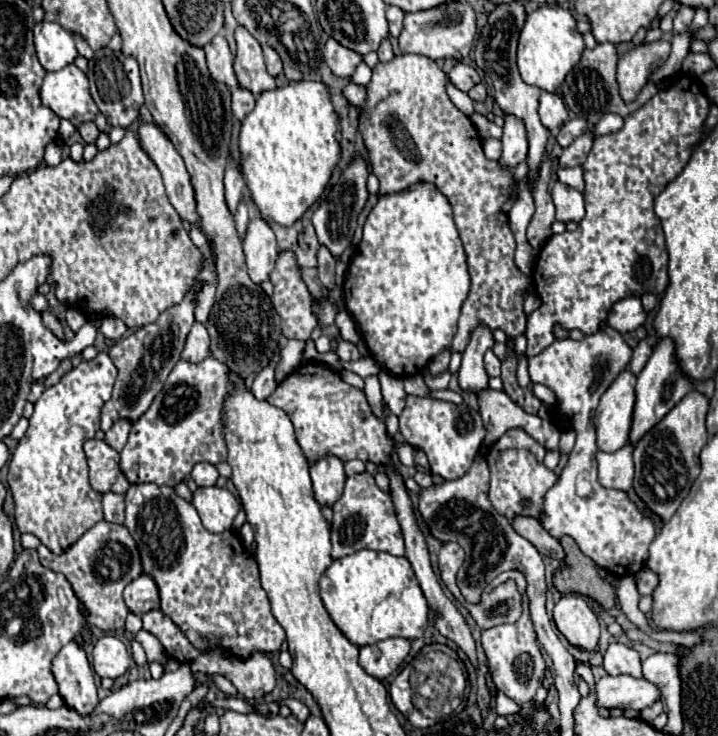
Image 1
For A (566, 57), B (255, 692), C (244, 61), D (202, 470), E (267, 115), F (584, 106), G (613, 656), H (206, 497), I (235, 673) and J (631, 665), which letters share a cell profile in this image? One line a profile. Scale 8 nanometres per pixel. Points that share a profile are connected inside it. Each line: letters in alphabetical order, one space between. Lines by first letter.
A
B I
C
D
E
F
G J
H

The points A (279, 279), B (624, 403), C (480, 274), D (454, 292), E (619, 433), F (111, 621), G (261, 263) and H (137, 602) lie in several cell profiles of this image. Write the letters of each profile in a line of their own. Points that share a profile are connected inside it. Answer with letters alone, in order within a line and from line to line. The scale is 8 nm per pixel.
A
B E
C
D
F
G
H

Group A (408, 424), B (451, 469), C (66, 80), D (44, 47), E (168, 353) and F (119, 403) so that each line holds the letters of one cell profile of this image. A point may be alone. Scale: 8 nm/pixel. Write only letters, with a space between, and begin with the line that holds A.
A B
C
D
E F

